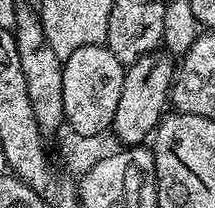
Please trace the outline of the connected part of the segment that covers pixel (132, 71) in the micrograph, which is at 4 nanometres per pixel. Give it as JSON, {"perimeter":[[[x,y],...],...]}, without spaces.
{"perimeter":[[[161,48],[139,60],[128,63],[119,97],[119,106],[115,111],[111,127],[111,134],[114,134],[121,141],[122,147],[142,145],[157,129],[157,125],[165,117],[167,107],[171,102],[174,77],[174,55]]]}

